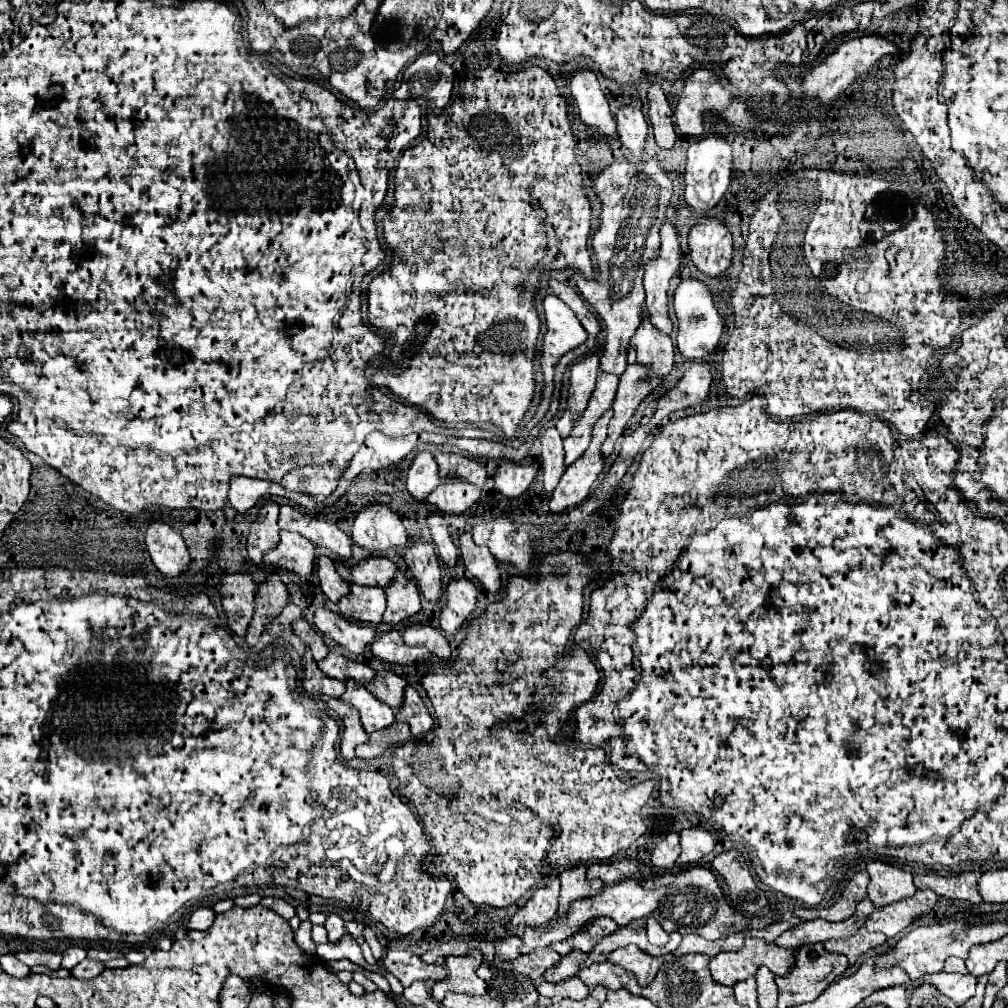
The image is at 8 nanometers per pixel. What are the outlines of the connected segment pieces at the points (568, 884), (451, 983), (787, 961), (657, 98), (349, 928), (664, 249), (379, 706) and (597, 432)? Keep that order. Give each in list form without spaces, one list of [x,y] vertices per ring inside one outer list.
[[[587,866],[567,868],[559,874],[559,878],[561,878],[561,892],[559,892],[557,916],[563,916],[567,912],[569,902],[579,900],[579,898],[597,896],[601,892],[601,888],[605,886],[597,878],[587,878]]]
[[[465,954],[465,956],[449,956],[447,958],[447,978],[435,982],[431,988],[431,996],[435,1000],[443,1000],[447,990],[467,992],[483,996],[487,992],[487,984],[475,974],[477,966],[483,962],[481,954]]]
[[[745,938],[745,946],[739,952],[721,952],[711,958],[711,976],[723,986],[733,986],[755,974],[759,966],[767,966],[773,974],[787,974],[795,964],[789,950],[763,942],[763,938]]]
[[[653,82],[649,86],[647,102],[649,102],[649,120],[653,126],[655,142],[659,144],[659,148],[665,148],[665,150],[673,148],[675,138],[677,138],[675,126],[673,126],[673,110],[671,110],[667,96],[663,94],[663,90],[657,82]]]
[[[352,920],[346,921],[344,926],[347,934],[351,934],[357,940],[357,944],[363,944],[365,942],[363,940],[363,923]]]
[[[665,220],[661,226],[661,248],[657,250],[657,258],[647,260],[645,264],[645,306],[651,314],[651,322],[663,330],[665,334],[673,332],[673,324],[669,320],[667,310],[667,290],[669,280],[677,272],[681,260],[679,236],[673,222]]]
[[[347,678],[345,684],[347,684],[347,690],[343,692],[341,700],[353,704],[359,710],[361,724],[367,734],[387,728],[395,722],[393,708],[387,706],[385,702],[379,702],[379,698],[375,698],[361,682],[353,682],[351,678]]]
[[[613,410],[605,412],[605,414],[595,422],[595,426],[593,426],[593,436],[591,436],[591,438],[595,438],[595,442],[607,438],[607,424],[609,424],[609,420],[611,420],[611,414],[613,414]]]

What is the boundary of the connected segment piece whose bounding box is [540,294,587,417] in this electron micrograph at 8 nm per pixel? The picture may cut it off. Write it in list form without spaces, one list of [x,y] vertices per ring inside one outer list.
[[[549,294],[543,298],[543,310],[547,320],[547,334],[541,346],[541,370],[543,370],[543,399],[540,406],[544,406],[543,417],[550,409],[554,387],[554,369],[563,354],[571,348],[585,342],[585,330],[577,316],[569,310],[565,302],[557,296]]]

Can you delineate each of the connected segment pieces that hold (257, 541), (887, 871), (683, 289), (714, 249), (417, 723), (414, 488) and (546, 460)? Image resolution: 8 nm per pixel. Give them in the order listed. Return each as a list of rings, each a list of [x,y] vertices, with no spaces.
[[[267,500],[257,518],[253,520],[249,538],[247,538],[247,552],[255,564],[261,564],[263,554],[275,546],[279,540],[279,526],[277,526],[279,504],[275,500]]]
[[[869,862],[869,886],[867,886],[867,898],[875,906],[887,906],[891,902],[897,902],[901,898],[907,898],[915,894],[913,876],[905,870],[899,870],[885,862]]]
[[[697,278],[681,280],[681,284],[677,286],[675,296],[673,296],[673,308],[675,308],[677,322],[679,322],[677,350],[683,354],[683,358],[701,360],[707,354],[711,354],[715,350],[715,346],[719,344],[721,332],[723,332],[723,322],[721,322],[721,316],[717,314],[717,308],[713,304],[713,296],[707,290],[707,286]]]
[[[703,216],[689,230],[689,254],[693,264],[709,274],[717,276],[719,272],[731,266],[731,232],[725,222],[717,216]]]
[[[413,686],[405,688],[405,700],[403,706],[399,706],[397,722],[407,722],[411,726],[413,736],[423,736],[433,728],[433,718]]]
[[[419,450],[409,466],[407,490],[417,498],[425,500],[427,494],[439,484],[439,466],[431,452]]]
[[[549,426],[541,438],[543,452],[541,452],[541,462],[543,462],[543,486],[545,492],[551,494],[555,490],[557,482],[561,480],[565,472],[565,450],[563,450],[563,438],[555,430],[555,426]]]

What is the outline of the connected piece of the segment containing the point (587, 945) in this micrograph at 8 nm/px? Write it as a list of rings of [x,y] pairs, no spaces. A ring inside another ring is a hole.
[[[595,918],[595,920],[591,920],[585,928],[581,928],[577,934],[573,934],[571,938],[567,938],[567,940],[563,940],[563,942],[557,942],[557,944],[553,944],[551,948],[553,950],[557,950],[559,954],[567,954],[569,950],[585,950],[585,952],[589,952],[591,950],[591,946],[595,946],[595,942],[599,942],[603,936],[607,936],[607,934],[611,934],[611,932],[615,932],[617,930],[617,926],[615,926],[615,922],[611,922],[609,918]]]

